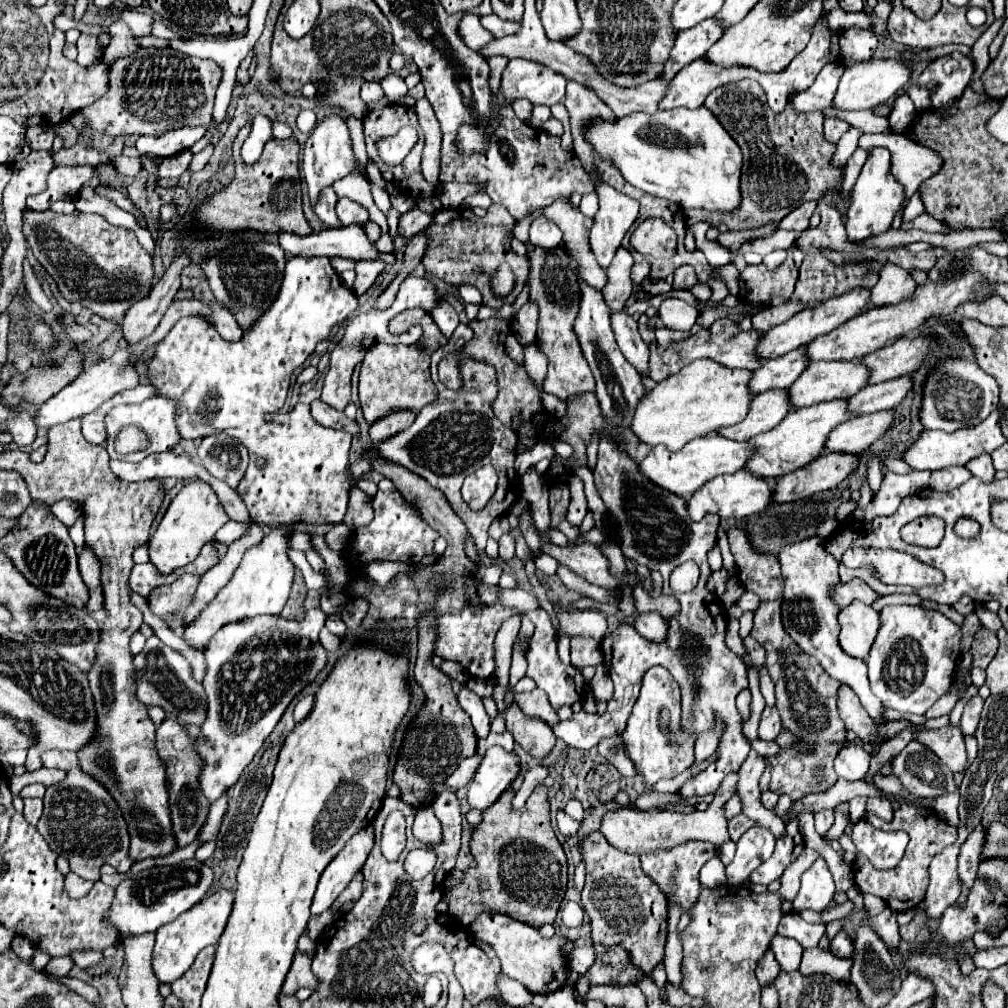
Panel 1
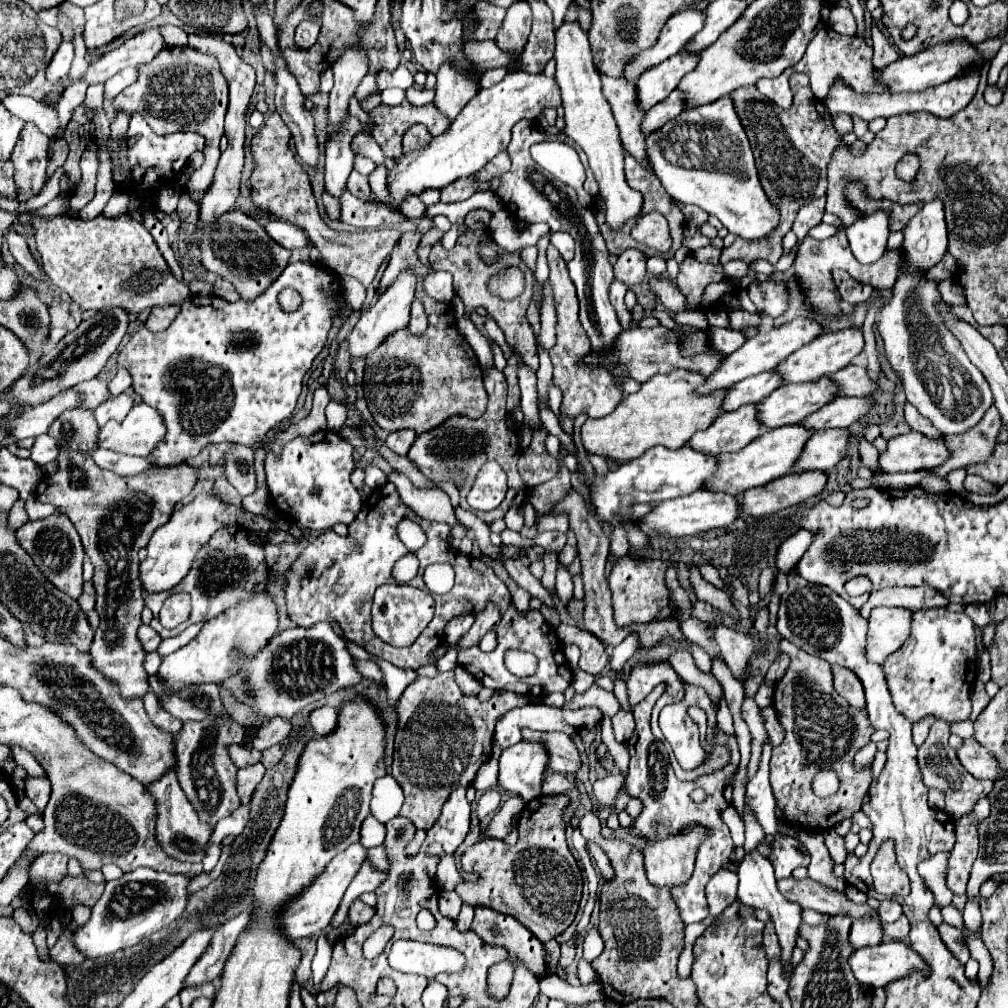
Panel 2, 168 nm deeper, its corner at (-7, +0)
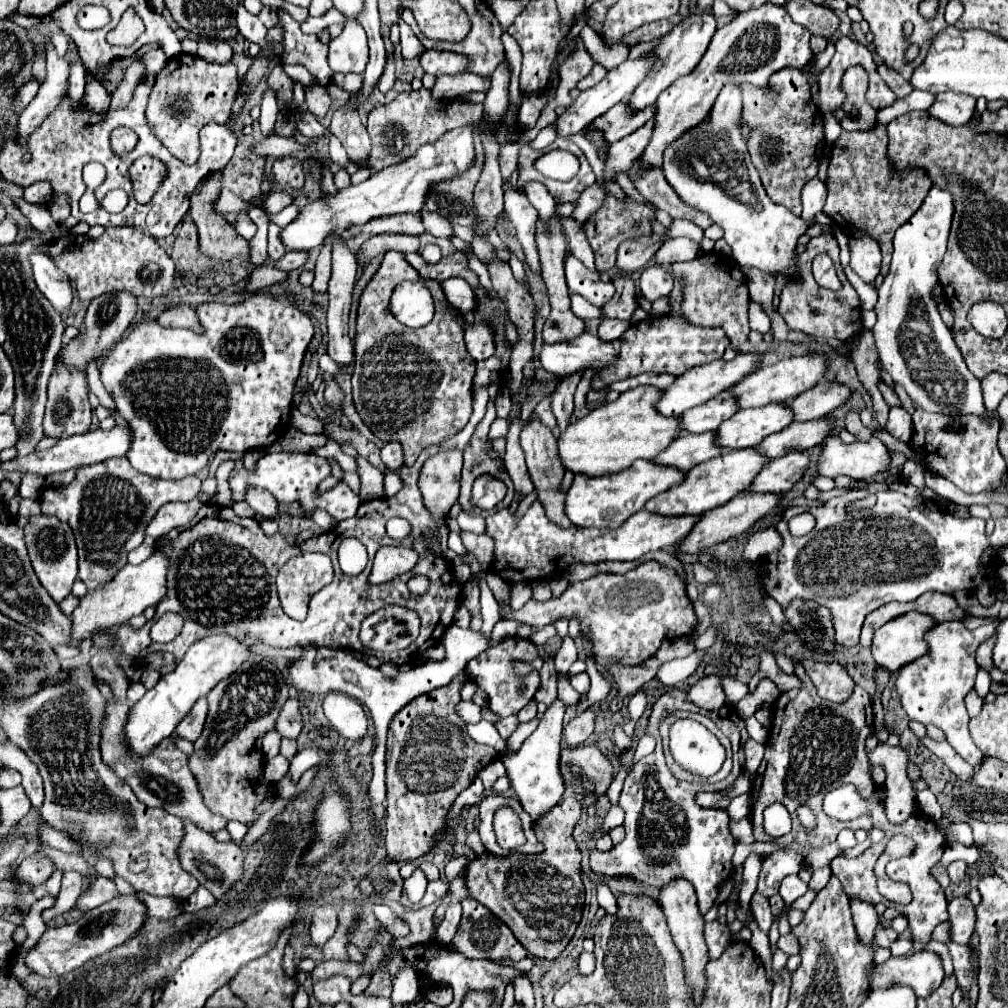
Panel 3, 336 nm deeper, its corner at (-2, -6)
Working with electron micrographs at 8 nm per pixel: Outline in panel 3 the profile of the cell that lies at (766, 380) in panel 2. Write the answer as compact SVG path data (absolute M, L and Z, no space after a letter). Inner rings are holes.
M727 390L727 392L711 398L711 402L705 402L703 406L695 406L695 408L683 412L681 414L681 428L685 432L693 432L693 434L713 432L727 418L731 418L737 410L739 410L739 402Z

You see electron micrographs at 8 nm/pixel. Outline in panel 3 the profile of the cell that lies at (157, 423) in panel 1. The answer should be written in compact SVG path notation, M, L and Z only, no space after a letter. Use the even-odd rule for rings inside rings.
M115 426L111 430L91 430L87 434L81 434L81 436L71 436L71 438L63 438L59 440L53 448L49 450L43 450L43 452L33 452L25 458L17 456L15 460L11 462L3 462L3 470L5 472L11 472L11 470L23 470L23 472L33 472L33 474L41 474L41 476L47 476L47 474L53 474L53 472L65 472L65 470L71 470L71 468L77 468L77 466L91 466L91 464L99 464L107 458L117 458L117 456L127 456L129 448L131 448L131 442L133 442L133 430L129 426Z

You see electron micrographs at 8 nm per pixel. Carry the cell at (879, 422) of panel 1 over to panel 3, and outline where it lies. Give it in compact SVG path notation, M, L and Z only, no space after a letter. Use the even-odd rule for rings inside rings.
M795 450L783 458L771 460L751 484L751 492L789 492L809 470L809 452Z

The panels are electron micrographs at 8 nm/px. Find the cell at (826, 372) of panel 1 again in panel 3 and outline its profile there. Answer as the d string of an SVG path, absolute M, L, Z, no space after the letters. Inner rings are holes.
M787 402L745 408L717 428L717 444L729 450L755 448L759 442L763 442L763 438L783 430L791 422L793 410L787 406Z

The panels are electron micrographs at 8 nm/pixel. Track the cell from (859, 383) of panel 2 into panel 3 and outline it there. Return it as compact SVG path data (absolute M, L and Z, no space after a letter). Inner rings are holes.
M821 380L815 388L799 394L791 400L795 412L795 422L807 422L831 414L835 408L843 406L851 398L851 390L841 382Z

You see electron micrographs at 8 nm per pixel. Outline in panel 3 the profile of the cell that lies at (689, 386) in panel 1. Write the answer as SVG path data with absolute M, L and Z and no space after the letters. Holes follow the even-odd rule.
M637 386L623 392L615 402L595 408L585 418L571 422L559 436L559 456L563 466L571 472L603 476L617 474L639 458L653 460L681 434L681 418L659 414L657 402L661 396L663 390L657 386Z

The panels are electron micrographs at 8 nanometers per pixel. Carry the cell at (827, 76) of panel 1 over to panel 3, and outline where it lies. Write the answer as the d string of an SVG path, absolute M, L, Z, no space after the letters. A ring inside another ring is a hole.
M947 92L937 94L933 106L927 112L949 126L963 126L963 122L969 122L971 114L975 112L975 98Z

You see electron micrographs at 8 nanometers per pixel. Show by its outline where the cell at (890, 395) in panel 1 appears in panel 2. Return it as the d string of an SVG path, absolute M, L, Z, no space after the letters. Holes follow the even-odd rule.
M836 398L814 414L806 416L800 426L808 430L828 430L828 428L848 428L858 418L862 418L874 406L874 398Z

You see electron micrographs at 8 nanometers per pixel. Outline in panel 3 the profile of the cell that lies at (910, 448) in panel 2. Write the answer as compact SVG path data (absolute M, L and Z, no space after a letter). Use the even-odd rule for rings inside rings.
M827 436L819 460L819 474L837 478L841 474L855 480L869 480L889 470L889 448L879 440L843 444L839 436Z

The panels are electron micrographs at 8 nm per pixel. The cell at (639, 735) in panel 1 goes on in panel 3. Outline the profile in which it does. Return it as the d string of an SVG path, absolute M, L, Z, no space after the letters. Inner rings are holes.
M669 688L653 704L645 734L651 734L656 738L655 752L651 756L641 758L633 766L633 770L625 778L625 784L619 796L619 806L625 810L623 826L627 830L627 836L619 844L613 844L611 850L601 852L599 848L591 848L589 866L593 868L593 872L601 876L635 876L641 882L651 884L655 888L659 888L659 882L667 882L667 878L683 876L693 884L697 892L699 912L707 914L707 910L713 906L713 900L719 894L719 886L723 882L721 878L723 868L733 858L735 840L729 832L727 812L717 808L701 808L695 802L695 798L699 792L725 790L743 772L743 762L745 762L745 756L741 750L743 734L745 734L743 720L735 714L733 706L723 706L721 710L707 712L687 700L687 690ZM665 710L690 711L715 720L717 728L733 744L733 770L726 780L721 780L717 784L691 784L691 782L679 782L673 778L673 774L667 770L662 740L657 734L657 724Z

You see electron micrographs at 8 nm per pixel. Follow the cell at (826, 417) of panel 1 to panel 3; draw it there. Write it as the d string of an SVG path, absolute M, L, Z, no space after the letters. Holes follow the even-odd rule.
M757 448L729 450L729 452L721 454L719 458L701 462L695 468L691 468L687 472L687 478L683 480L683 484L667 490L667 494L659 494L659 496L651 498L645 504L645 508L649 512L657 512L657 514L665 514L665 516L703 514L707 510L719 508L719 506L727 504L731 498L743 494L755 480L755 474L759 474L759 470L763 470L763 466L767 462L769 462L769 458L765 454L761 454Z

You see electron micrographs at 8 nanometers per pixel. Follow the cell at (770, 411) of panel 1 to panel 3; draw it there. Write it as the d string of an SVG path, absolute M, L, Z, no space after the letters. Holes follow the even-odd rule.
M707 432L707 434L685 434L685 436L681 434L655 460L659 464L679 466L681 470L687 472L693 466L697 466L699 462L707 462L707 460L711 460L715 456L721 456L721 454L723 454L723 448L717 446L715 432Z

